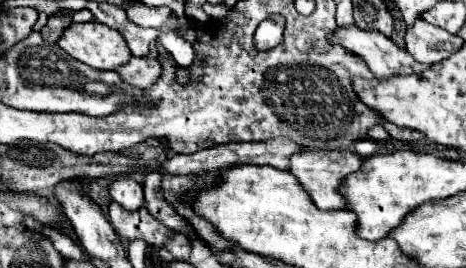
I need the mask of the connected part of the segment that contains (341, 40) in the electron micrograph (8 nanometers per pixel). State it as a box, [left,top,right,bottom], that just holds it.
[330,26,428,78]

